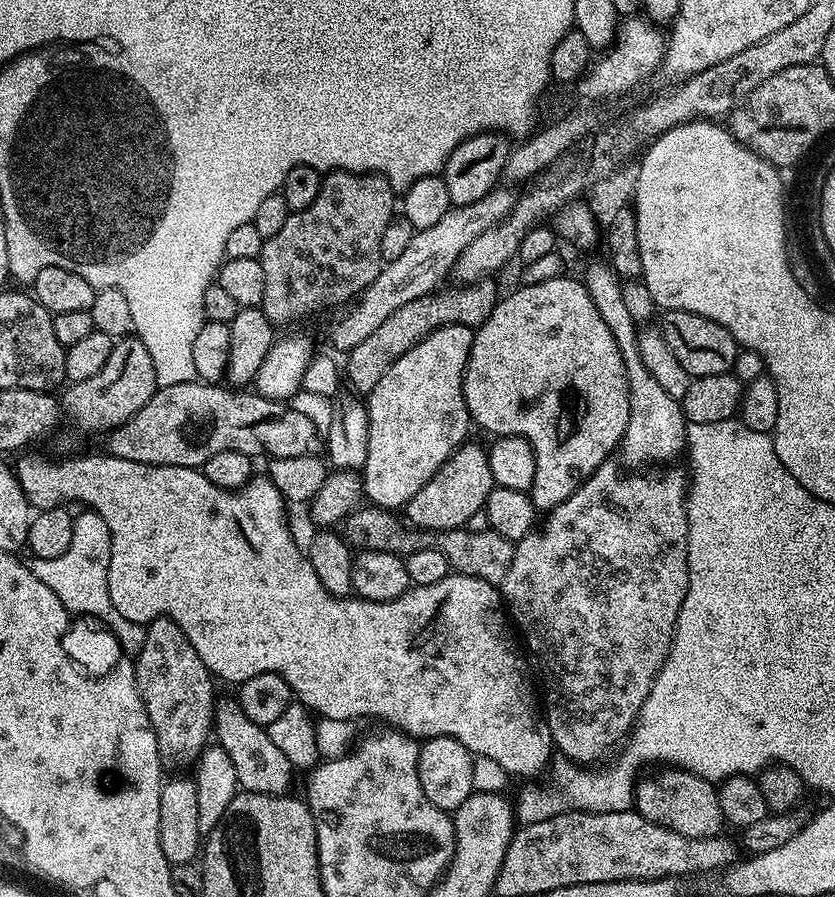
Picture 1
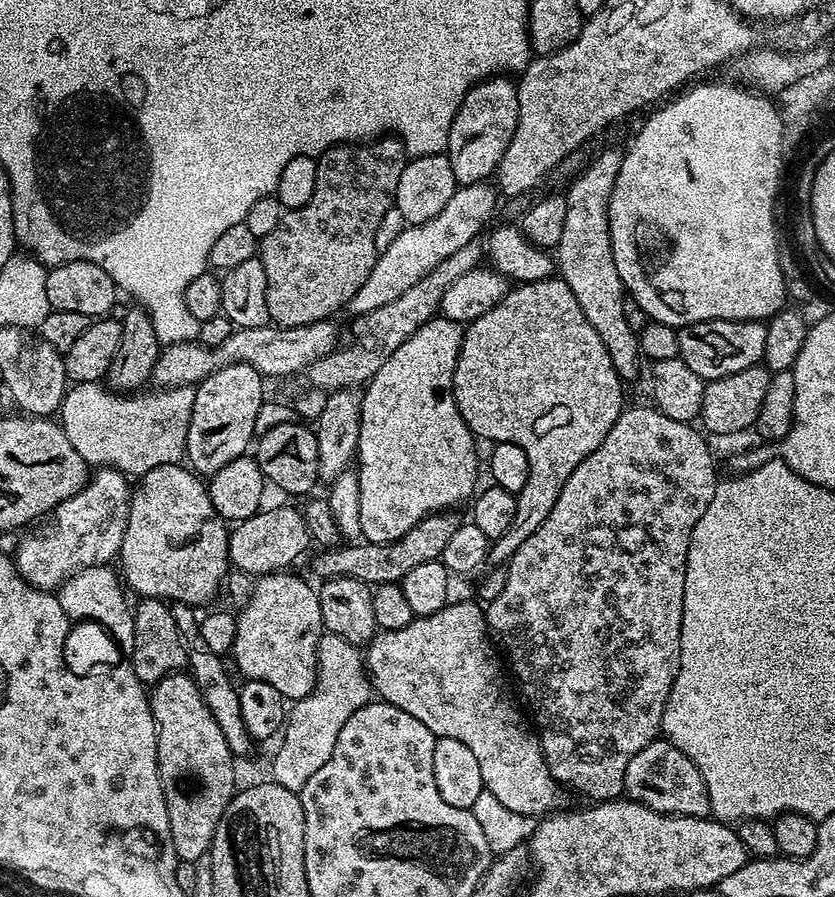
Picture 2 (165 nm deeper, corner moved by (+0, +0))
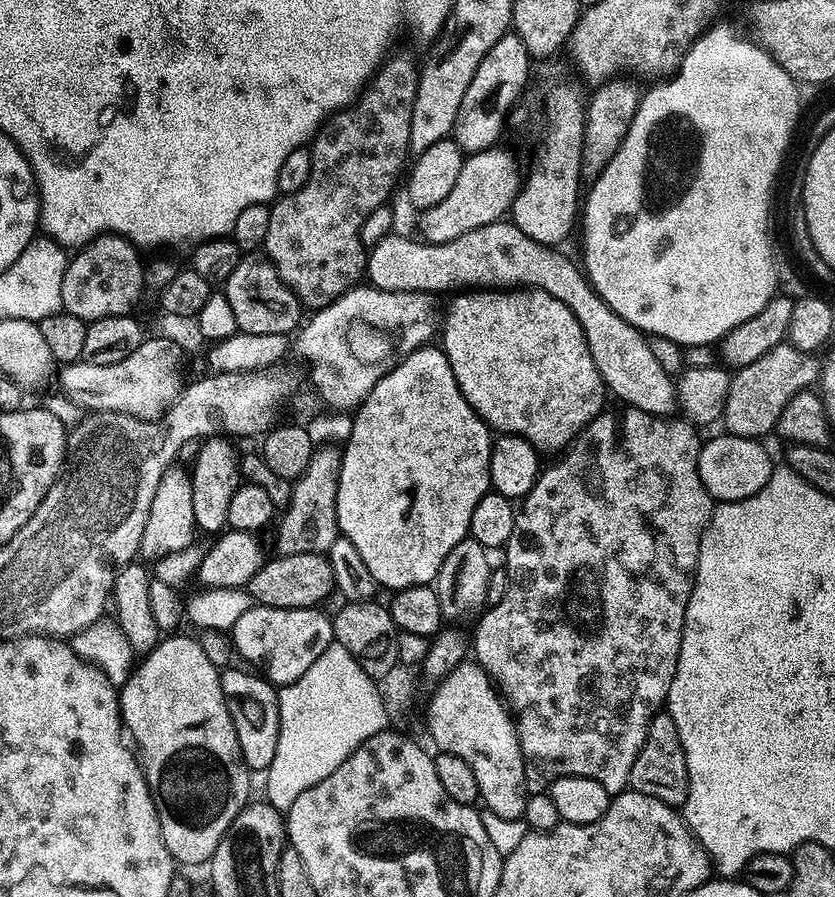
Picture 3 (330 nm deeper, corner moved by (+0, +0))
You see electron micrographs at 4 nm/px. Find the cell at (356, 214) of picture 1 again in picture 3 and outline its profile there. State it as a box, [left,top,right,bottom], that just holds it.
[263,56,418,310]

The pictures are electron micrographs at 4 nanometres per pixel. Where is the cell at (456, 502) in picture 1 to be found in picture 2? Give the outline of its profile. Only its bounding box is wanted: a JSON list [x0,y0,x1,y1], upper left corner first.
[312,510,462,586]

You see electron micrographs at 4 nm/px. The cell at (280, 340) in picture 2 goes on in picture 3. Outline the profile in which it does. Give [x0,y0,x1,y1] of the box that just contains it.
[58,338,181,421]

